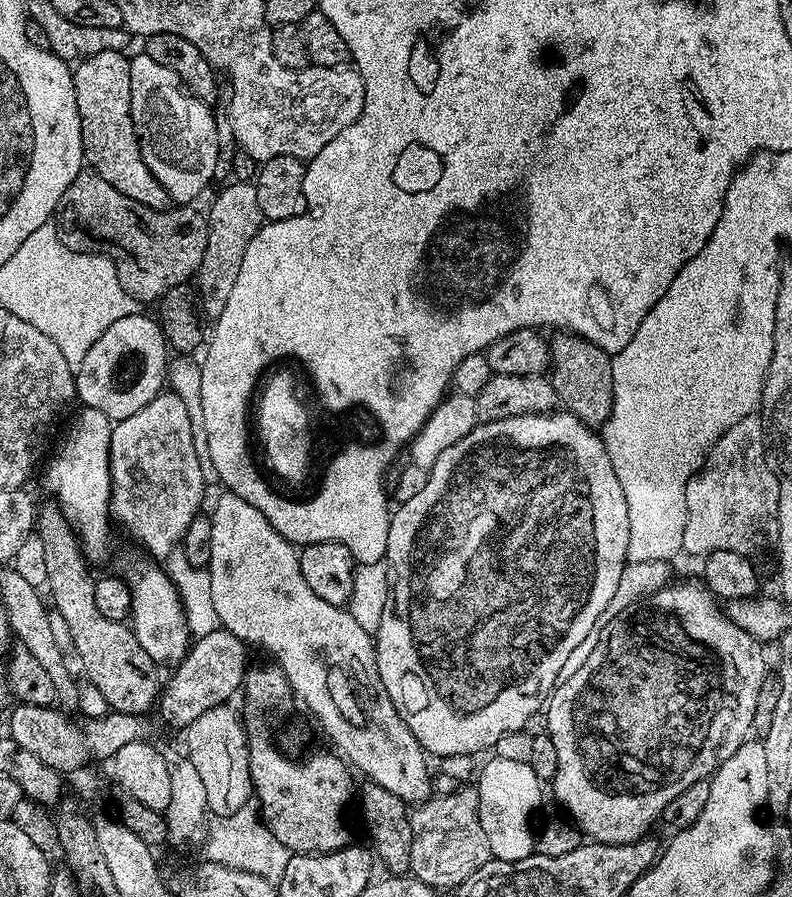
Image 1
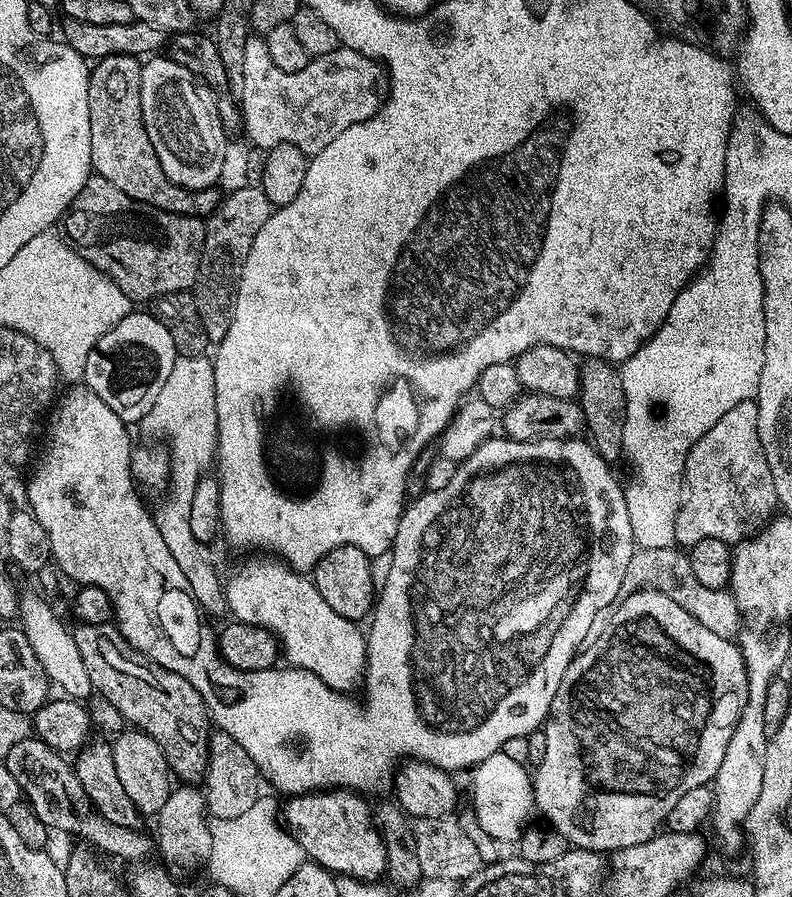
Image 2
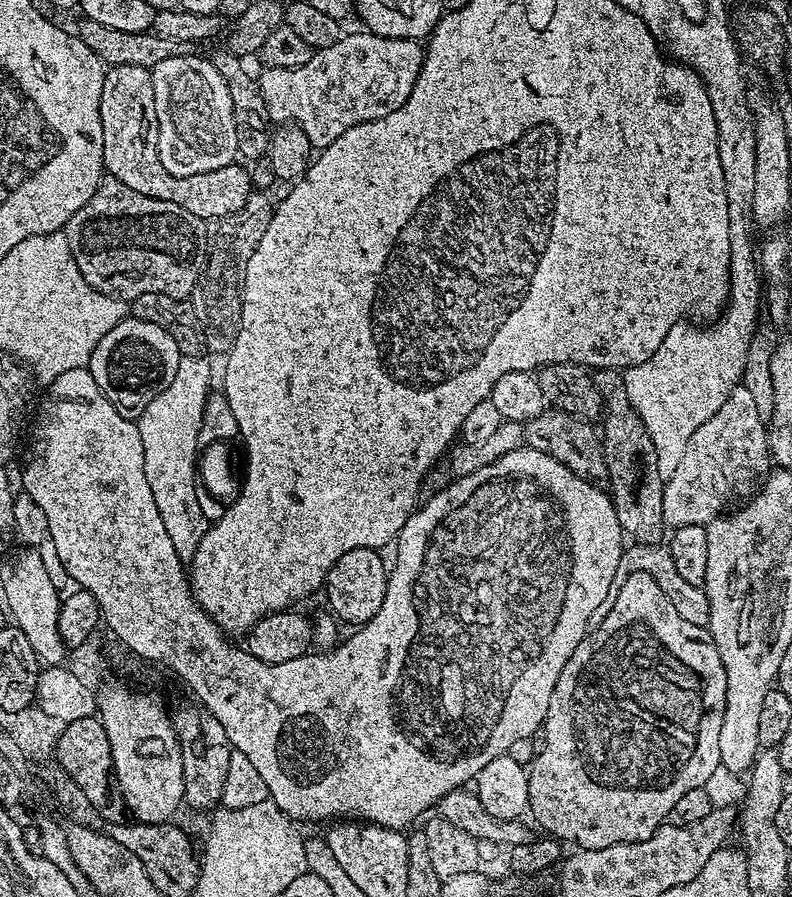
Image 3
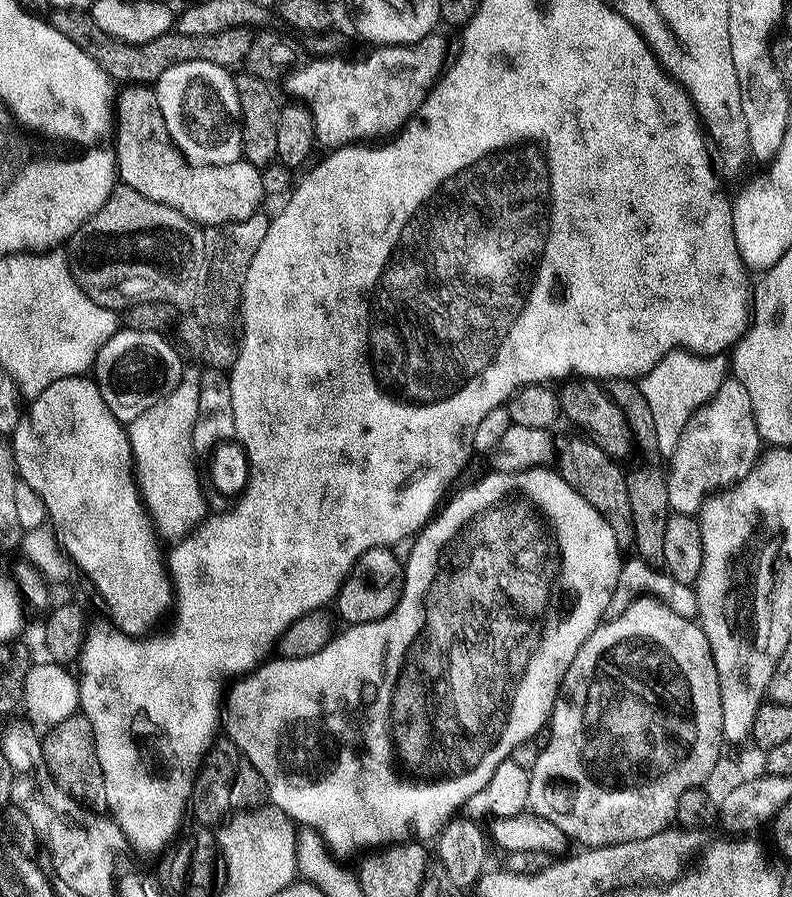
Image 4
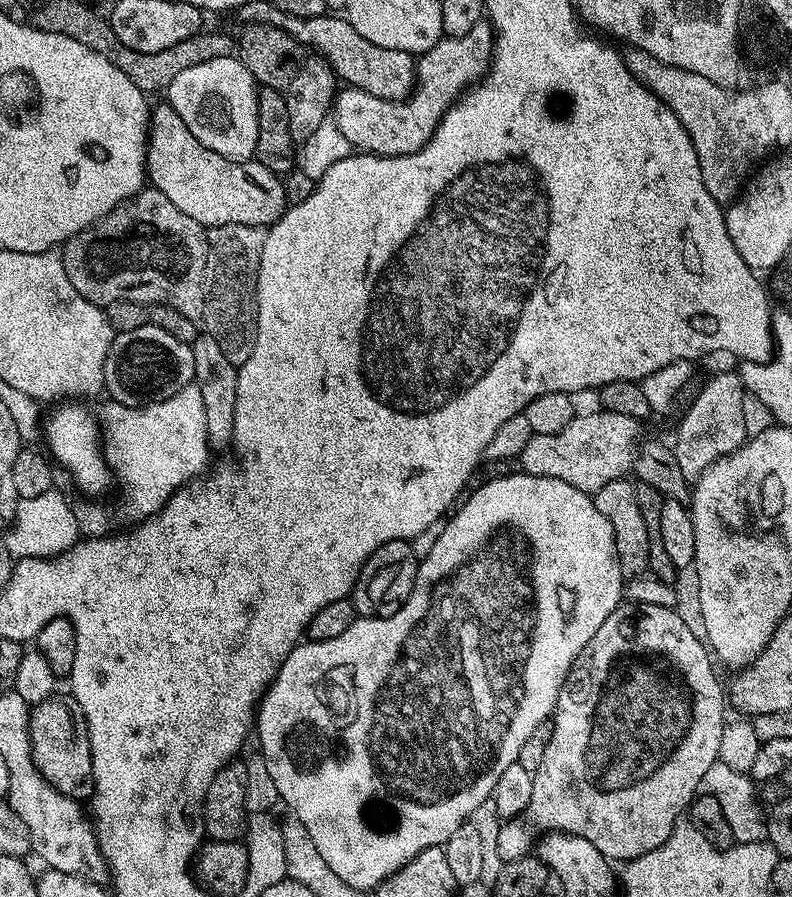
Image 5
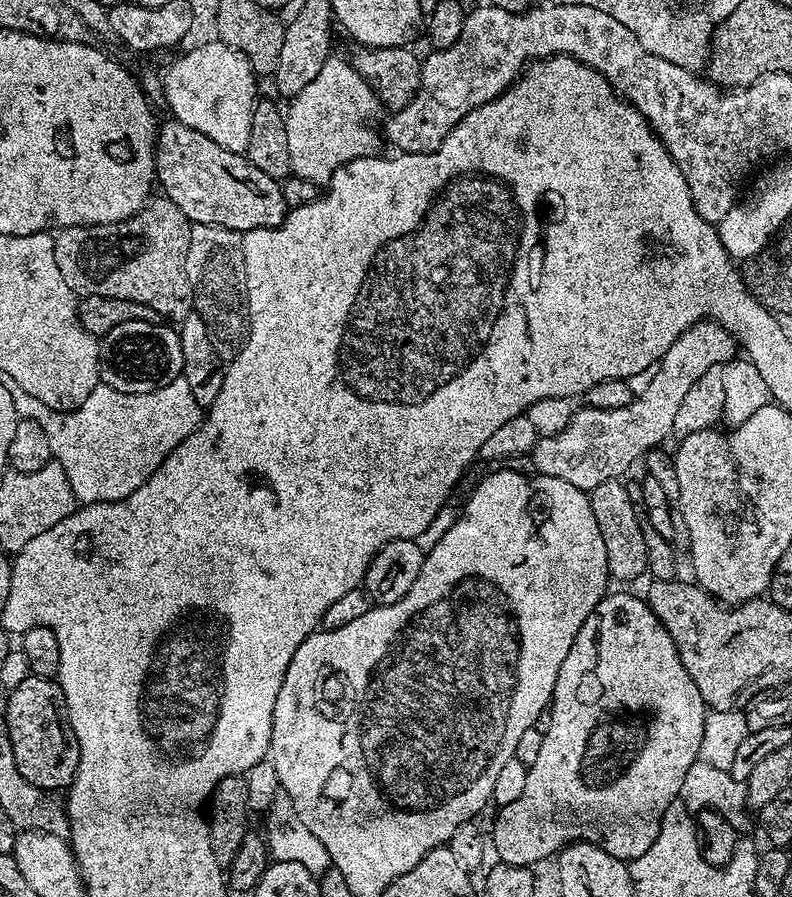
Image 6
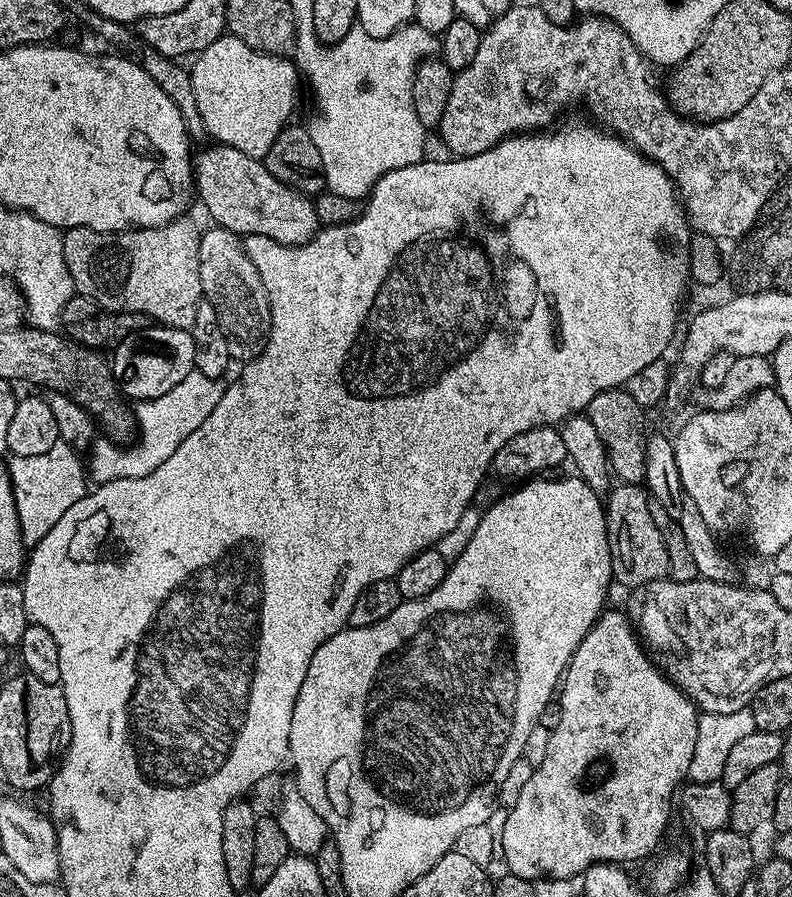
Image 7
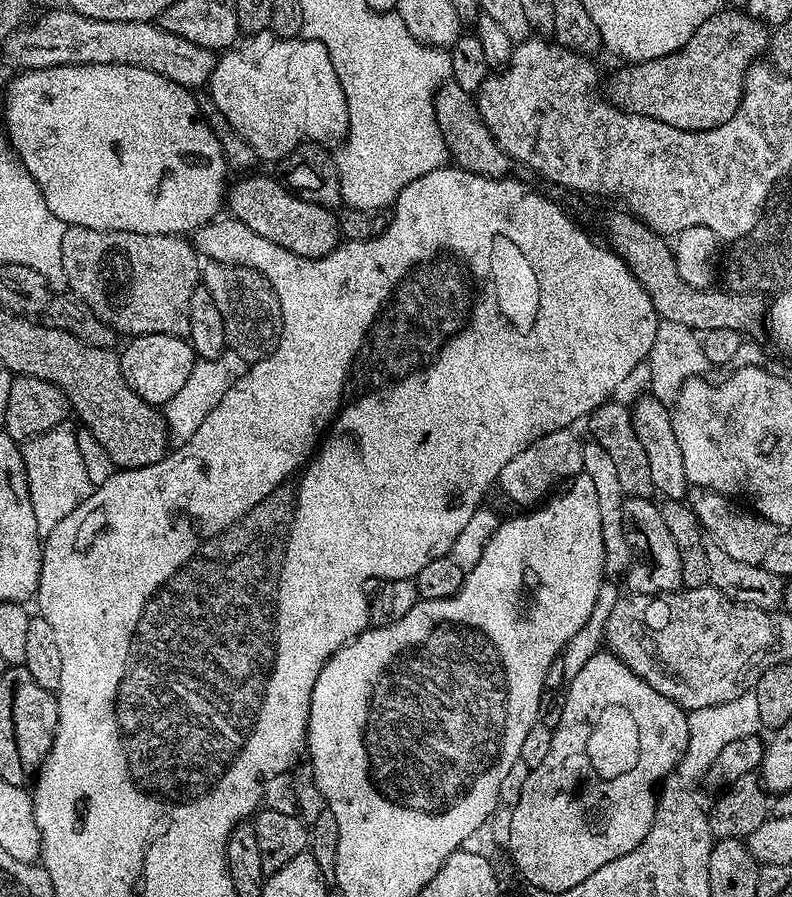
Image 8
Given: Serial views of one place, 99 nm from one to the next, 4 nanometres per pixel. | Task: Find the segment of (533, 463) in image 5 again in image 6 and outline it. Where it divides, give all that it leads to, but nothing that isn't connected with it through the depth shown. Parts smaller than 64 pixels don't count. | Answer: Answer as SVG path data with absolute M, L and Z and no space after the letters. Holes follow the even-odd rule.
M701 322L695 328L684 333L680 341L674 345L659 365L660 385L649 394L645 400L637 399L629 408L622 410L602 410L601 408L587 407L581 409L577 415L576 423L559 432L557 435L541 437L532 451L534 458L533 468L539 475L561 478L578 489L591 492L608 481L620 480L623 472L628 472L651 448L664 444L681 427L688 411L688 404L698 389L707 381L707 376L719 364L732 360L738 353L738 341L728 329L715 322Z

